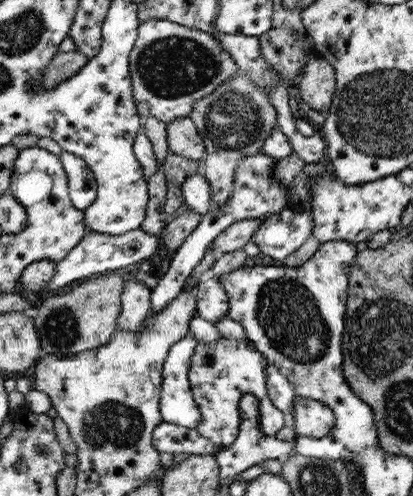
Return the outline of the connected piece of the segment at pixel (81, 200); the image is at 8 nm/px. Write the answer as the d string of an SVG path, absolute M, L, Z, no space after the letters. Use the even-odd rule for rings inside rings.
M62 152L60 155L69 186L69 197L78 210L84 210L94 202L97 180L90 167L79 156Z

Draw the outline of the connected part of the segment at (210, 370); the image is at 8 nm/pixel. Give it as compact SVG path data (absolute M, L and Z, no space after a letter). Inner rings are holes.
M222 337L216 343L198 343L190 361L192 396L202 416L198 435L208 439L216 452L228 449L237 440L240 427L240 398L246 393L258 397L259 426L265 436L275 436L284 427L284 413L268 397L266 366L268 359L257 351L252 342Z

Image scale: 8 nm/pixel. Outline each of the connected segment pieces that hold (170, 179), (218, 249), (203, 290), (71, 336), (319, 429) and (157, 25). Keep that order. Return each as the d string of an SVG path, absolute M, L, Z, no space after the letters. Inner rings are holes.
M169 151L168 156L164 160L164 173L166 173L166 183L168 183L168 196L164 203L164 212L171 217L173 212L176 212L182 202L182 183L188 175L194 173L202 174L204 168L204 160L188 160L184 156L178 156L174 152Z
M247 219L228 226L209 244L210 250L214 250L218 256L243 249L252 240L262 222L261 219Z
M213 277L205 282L198 282L196 290L196 314L204 320L214 323L227 316L229 310L228 295L220 283Z
M102 274L76 285L70 292L41 300L38 314L33 318L43 353L70 356L84 350L104 346L117 330L118 315L122 311L121 296L125 281L117 274Z
M294 398L294 427L296 437L320 439L327 436L336 424L334 413L326 403L302 398Z
M146 20L139 24L129 63L133 101L139 116L142 119L154 116L167 125L176 118L188 118L195 101L214 93L239 72L238 65L216 37L168 20Z

